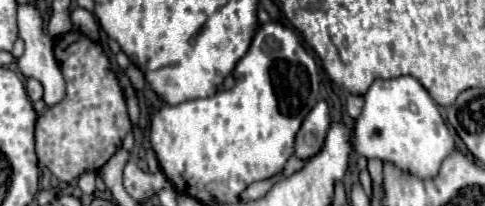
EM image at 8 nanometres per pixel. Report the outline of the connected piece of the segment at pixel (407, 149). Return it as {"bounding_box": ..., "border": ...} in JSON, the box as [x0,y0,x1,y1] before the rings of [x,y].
{"bounding_box":[353,76,453,178],"border":[[[411,76],[375,80],[367,90],[361,116],[355,120],[353,148],[359,156],[391,162],[417,178],[439,174],[441,162],[453,152],[453,136],[429,92]]]}

